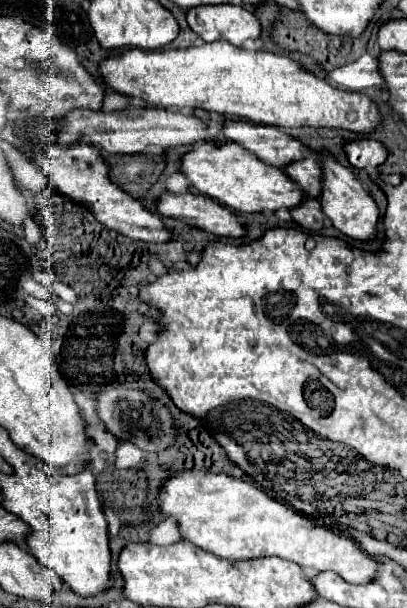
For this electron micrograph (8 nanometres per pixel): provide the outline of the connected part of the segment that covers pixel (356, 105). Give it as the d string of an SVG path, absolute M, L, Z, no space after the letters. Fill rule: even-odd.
M226 41L168 51L128 49L102 59L98 71L110 89L164 109L200 107L204 111L232 115L254 123L282 127L336 127L356 133L372 131L380 121L378 109L370 97L336 89L326 81L316 79L288 57L240 49Z

